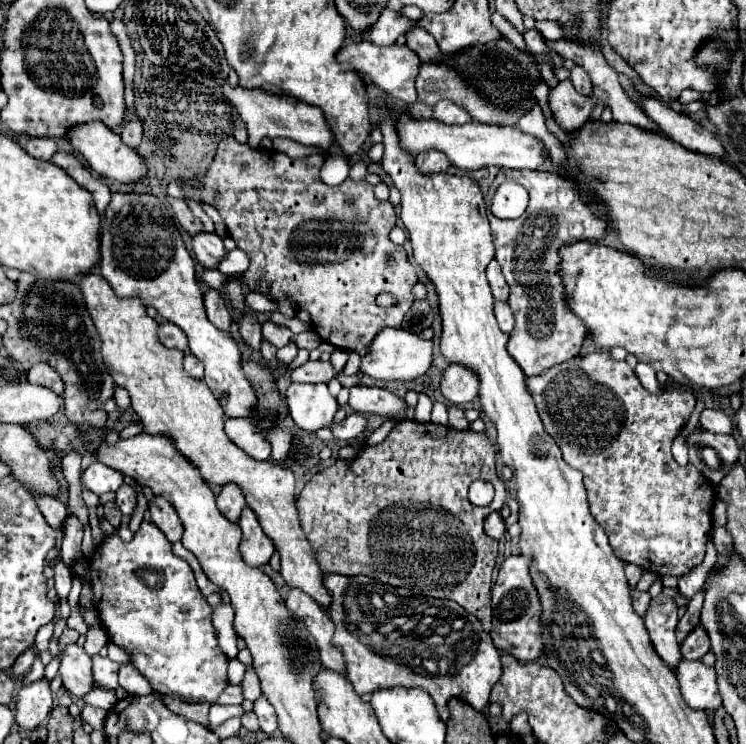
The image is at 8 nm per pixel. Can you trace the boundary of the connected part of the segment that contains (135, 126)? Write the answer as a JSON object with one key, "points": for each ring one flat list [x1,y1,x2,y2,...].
{"points":[[134,112,134,114,130,116,130,122,126,122,126,124,122,126,120,136,122,136,122,140,124,140,128,146,138,148,138,144,140,144,140,140,142,140,142,124,144,124,144,120]]}

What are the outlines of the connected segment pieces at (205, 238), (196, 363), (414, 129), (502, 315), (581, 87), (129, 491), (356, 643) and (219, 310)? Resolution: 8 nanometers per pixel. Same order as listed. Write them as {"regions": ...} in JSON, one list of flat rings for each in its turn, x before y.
{"regions":[[[200,232,192,236,192,248,198,262,204,268,218,268,220,260,226,256,226,248,222,240,216,234,208,234,208,232]],[[190,352,184,354,184,370,194,376,194,378,202,378,204,376,204,366,200,364,200,360,196,360,196,356,192,356]],[[400,116,396,122,396,128,400,132,400,144,404,150,418,154,430,148,436,148,444,152,450,162,464,170,478,170,482,166,506,166,506,168,530,168,530,170,542,170,544,162,548,160,550,152,544,146,544,142,532,134,522,132,516,126,496,126,496,124,482,124,482,122,468,122,468,124,444,124,438,120,416,120,408,116]],[[496,302,494,304,494,312,496,312,496,320,498,320,498,326,504,330,504,332,512,332,514,328,514,316,512,316,512,310,506,302]],[[576,66,576,68,572,70,570,80,572,80,574,88,576,88,582,96,592,96,592,80,590,80,590,74,588,74,584,68]],[[122,484,122,486,118,488,118,492,116,492,116,504,118,504,118,508,122,510,122,514,132,516,134,508,136,508,136,492,134,492,134,488]],[[328,574,324,584,332,592,332,606,326,614,336,626,334,644,344,650,346,678,352,682,356,694,368,694,374,692,376,688,418,686,432,696,442,722,448,720,450,698,460,698,474,710,482,710,486,706,492,686,502,676,500,652,494,646,490,634,482,630,482,624,474,616,466,614,462,606,458,606,452,600,412,596,412,592,406,588,392,588,368,576,348,578,338,574]],[[206,288,204,292,204,306,206,306,206,314,208,320,218,326,224,332,230,332,230,312,224,304,224,296,214,290,214,288]]]}

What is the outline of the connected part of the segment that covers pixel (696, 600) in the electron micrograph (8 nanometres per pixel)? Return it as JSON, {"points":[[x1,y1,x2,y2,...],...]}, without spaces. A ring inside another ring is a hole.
{"points":[[696,592,688,604,686,614,680,618,678,628,676,628,676,638,678,642,682,642,688,632,692,632,692,628,696,628,696,624,700,624,700,610,702,610,702,602,704,602,704,592]]}

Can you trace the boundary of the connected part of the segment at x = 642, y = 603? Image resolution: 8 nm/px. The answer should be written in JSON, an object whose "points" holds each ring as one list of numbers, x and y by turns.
{"points":[[632,588,632,600,634,600,634,610,640,614,640,616,644,616,646,614,646,610,648,610,648,606,650,606,650,594,648,592,636,592,634,588]]}

